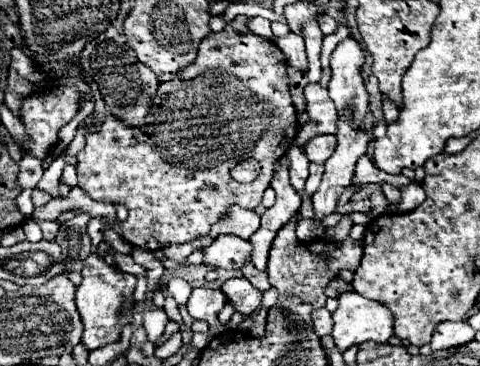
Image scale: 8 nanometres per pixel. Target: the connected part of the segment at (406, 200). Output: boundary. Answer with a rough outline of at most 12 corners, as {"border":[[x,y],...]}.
{"border":[[419,183],[401,187],[391,211],[413,211],[425,201]]}

